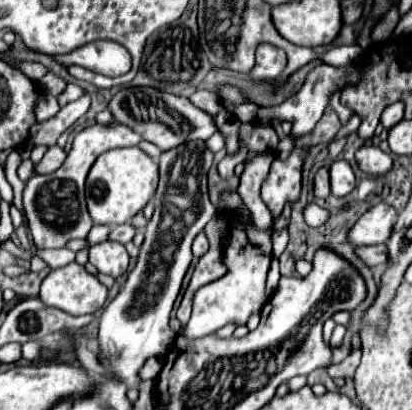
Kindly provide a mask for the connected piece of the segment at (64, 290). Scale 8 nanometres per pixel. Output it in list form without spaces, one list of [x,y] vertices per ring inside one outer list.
[[[79,263],[51,269],[41,283],[39,299],[69,315],[93,315],[103,309],[107,287]]]

